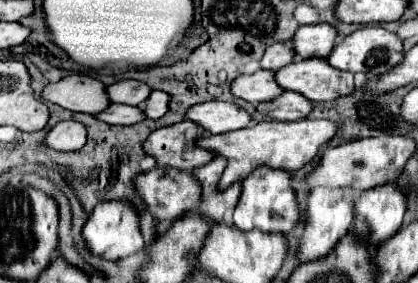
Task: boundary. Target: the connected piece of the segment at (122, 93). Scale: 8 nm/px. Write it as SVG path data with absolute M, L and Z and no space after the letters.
M121 80L107 88L111 102L129 104L129 106L143 106L151 94L151 88L139 80Z

